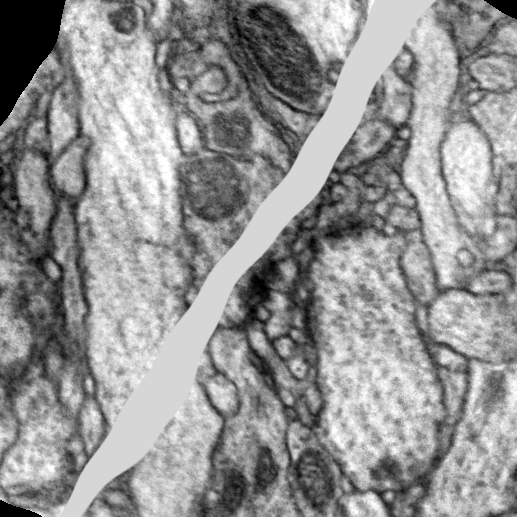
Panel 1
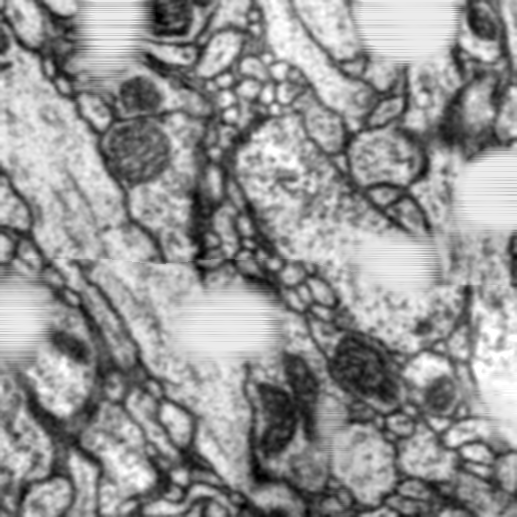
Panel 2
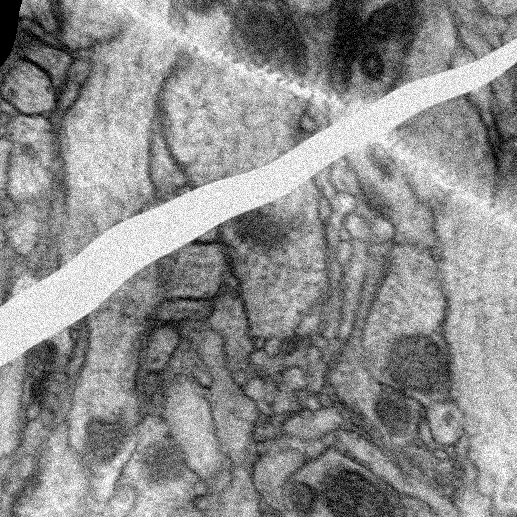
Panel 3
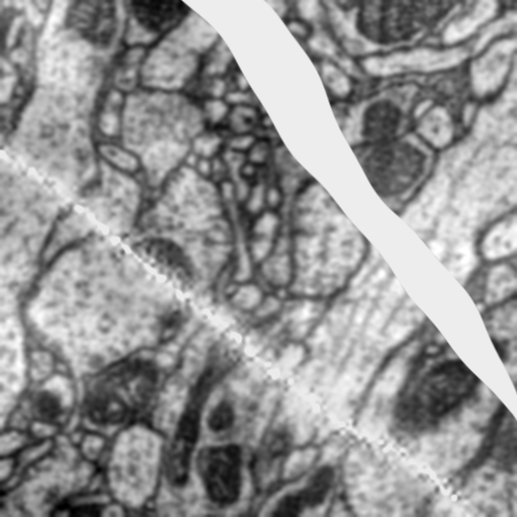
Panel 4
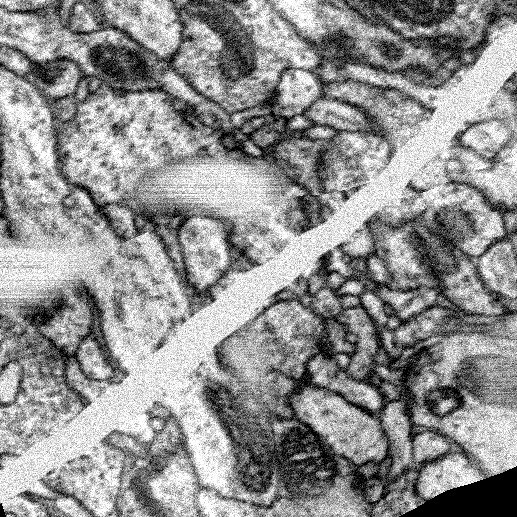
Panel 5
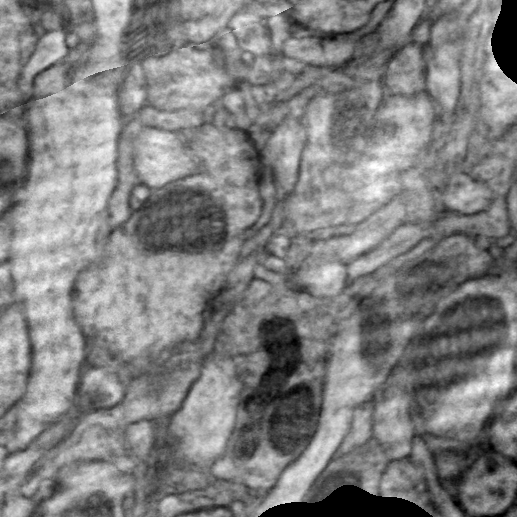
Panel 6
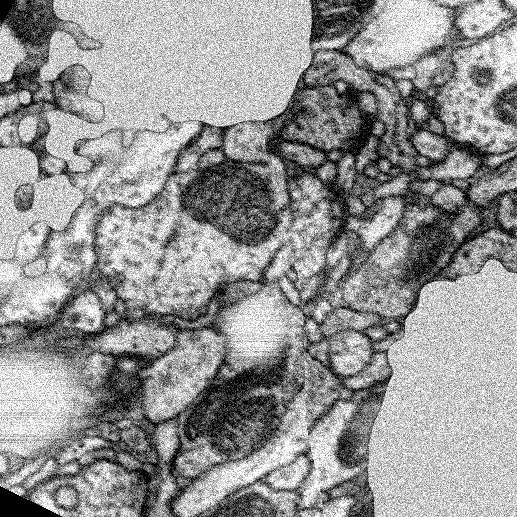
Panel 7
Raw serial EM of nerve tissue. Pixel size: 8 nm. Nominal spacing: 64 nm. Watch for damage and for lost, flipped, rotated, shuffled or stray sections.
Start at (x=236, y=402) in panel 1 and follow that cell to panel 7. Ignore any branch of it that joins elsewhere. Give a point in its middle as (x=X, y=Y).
(x=350, y=351)

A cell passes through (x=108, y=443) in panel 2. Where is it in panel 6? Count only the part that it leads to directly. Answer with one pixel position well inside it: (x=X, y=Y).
(x=446, y=461)

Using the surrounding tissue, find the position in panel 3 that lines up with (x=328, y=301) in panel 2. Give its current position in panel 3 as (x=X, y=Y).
(x=299, y=134)

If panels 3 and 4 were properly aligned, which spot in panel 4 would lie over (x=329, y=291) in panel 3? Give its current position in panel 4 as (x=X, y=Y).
(x=240, y=229)

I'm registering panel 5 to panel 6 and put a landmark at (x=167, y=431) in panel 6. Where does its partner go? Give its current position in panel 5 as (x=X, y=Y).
(x=105, y=15)

